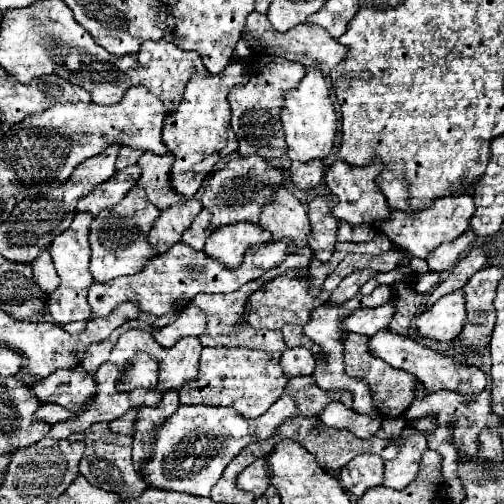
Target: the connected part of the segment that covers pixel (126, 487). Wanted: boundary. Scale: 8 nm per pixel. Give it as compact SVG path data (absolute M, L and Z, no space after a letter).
M107 422L95 424L95 426L91 426L85 432L73 434L71 438L85 438L87 450L85 450L85 456L83 456L83 460L79 464L79 470L81 470L81 474L91 484L119 494L125 502L127 502L127 498L137 498L139 494L143 494L143 490L147 488L147 484L141 482L141 478L137 476L137 472L133 468L133 462L131 462L131 444L133 444L133 438L123 436L123 434L113 434L109 430Z

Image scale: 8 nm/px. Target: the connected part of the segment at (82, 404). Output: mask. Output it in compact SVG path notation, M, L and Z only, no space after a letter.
M81 368L57 370L55 374L31 384L33 394L41 402L55 402L63 408L81 412L93 400L97 392L97 382Z

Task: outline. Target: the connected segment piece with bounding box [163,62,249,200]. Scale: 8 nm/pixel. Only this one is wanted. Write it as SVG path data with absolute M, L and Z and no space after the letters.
M231 62L223 74L217 76L195 74L187 84L185 96L177 110L165 118L163 144L175 156L171 166L171 186L175 186L175 190L179 190L187 200L195 196L213 166L237 150L237 138L229 128L231 110L227 104L227 94L233 86L247 84L247 78L249 70L241 62Z

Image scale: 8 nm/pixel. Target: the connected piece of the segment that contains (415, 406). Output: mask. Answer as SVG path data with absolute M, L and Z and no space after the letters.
M449 390L431 392L423 400L415 400L409 406L409 410L405 412L405 416L407 418L421 418L421 416L425 416L429 412L437 412L437 422L439 424L455 426L455 448L457 450L463 450L469 456L477 452L477 436L479 436L479 430L483 430L483 428L497 430L503 424L501 418L491 412L491 392L489 390L483 390L483 394L475 396L471 402L465 402L459 394L449 392Z

